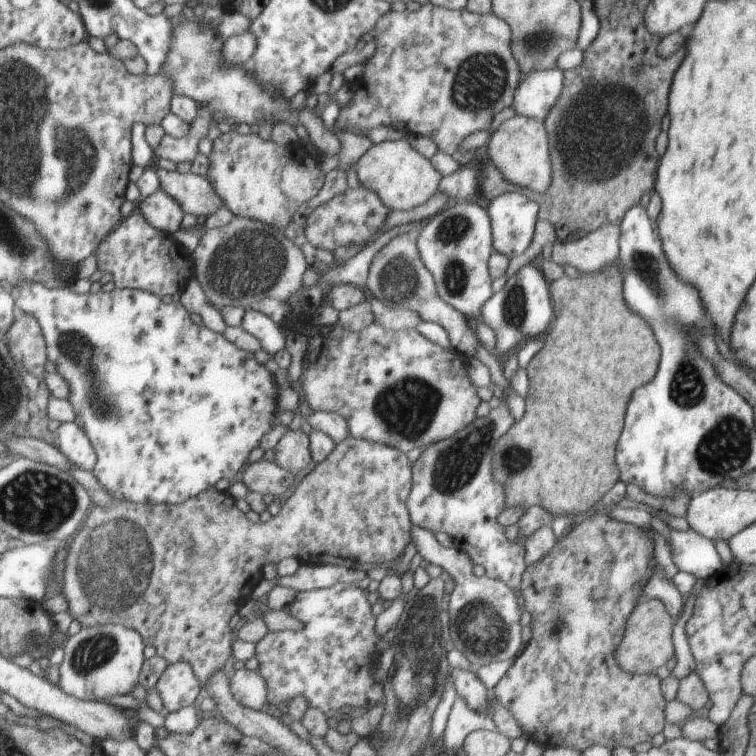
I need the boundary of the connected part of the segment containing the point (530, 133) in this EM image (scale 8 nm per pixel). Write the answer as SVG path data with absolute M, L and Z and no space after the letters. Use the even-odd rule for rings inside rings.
M516 115L505 120L496 130L491 131L488 146L488 158L502 173L502 178L510 188L529 188L537 193L546 192L552 184L552 162L548 146L548 130L543 120Z

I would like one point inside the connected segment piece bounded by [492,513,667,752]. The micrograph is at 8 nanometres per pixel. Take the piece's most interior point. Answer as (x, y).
(565, 689)

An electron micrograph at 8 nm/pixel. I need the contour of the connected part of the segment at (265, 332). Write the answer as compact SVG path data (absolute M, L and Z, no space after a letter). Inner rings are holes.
M245 305L244 318L240 324L248 334L260 340L261 349L265 350L272 358L276 352L284 349L286 335L271 318L257 310L250 310Z

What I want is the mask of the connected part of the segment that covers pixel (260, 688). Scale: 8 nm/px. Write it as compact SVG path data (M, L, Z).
M241 669L235 672L230 679L230 692L232 698L252 710L259 711L267 702L266 681L257 671Z

